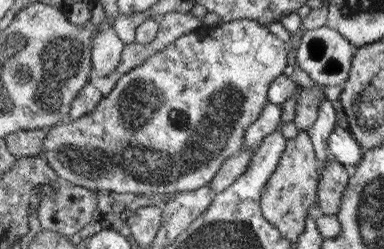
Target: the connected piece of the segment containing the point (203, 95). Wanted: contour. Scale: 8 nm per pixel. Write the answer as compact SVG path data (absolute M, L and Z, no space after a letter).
M236 20L226 24L222 22L222 26L206 30L200 36L180 36L166 50L156 52L124 74L114 88L104 94L92 114L82 116L76 122L60 122L46 128L44 156L48 166L70 186L96 192L160 192L174 196L208 186L212 178L220 174L220 166L246 148L244 138L248 128L260 118L268 104L268 88L282 76L282 68L286 66L286 54L282 54L286 46L276 42L276 38L264 36L260 52L260 26L262 24L256 24L256 20Z

